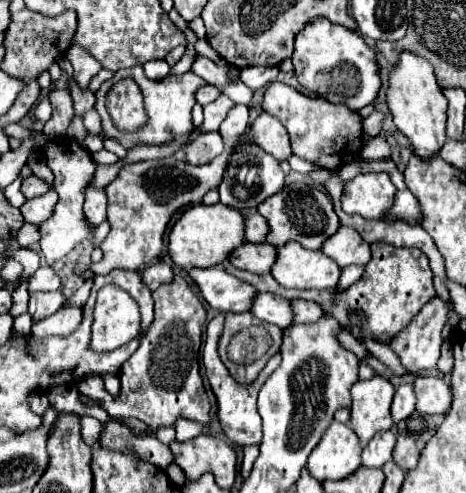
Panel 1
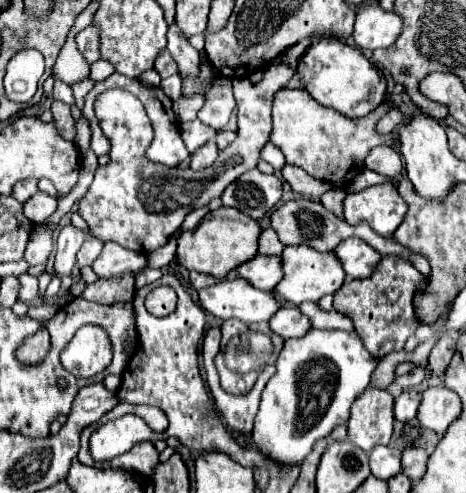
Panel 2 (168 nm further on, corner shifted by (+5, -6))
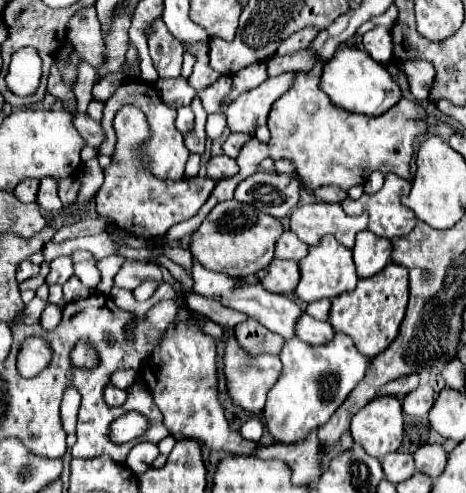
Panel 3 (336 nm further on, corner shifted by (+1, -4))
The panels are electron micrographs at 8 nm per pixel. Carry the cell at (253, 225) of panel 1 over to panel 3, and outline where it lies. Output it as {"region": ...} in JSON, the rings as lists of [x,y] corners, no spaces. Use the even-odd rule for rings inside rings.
{"region":[[[286,230],[282,234],[282,238],[278,240],[278,244],[276,244],[276,258],[280,258],[280,260],[296,260],[298,262],[308,254],[308,248],[310,246],[300,242],[294,232]]]}

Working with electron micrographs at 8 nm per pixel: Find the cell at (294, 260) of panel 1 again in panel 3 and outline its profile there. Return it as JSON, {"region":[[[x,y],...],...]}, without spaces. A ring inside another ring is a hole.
{"region":[[[324,236],[318,246],[310,248],[310,254],[300,260],[300,274],[302,278],[294,294],[298,300],[304,300],[304,302],[334,298],[338,294],[352,292],[358,282],[356,268],[352,262],[352,252],[346,246],[342,246],[334,236]]]}

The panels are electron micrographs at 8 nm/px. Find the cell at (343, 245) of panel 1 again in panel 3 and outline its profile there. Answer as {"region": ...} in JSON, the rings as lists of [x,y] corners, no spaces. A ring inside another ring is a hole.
{"region":[[[364,230],[356,236],[356,246],[352,248],[352,254],[354,254],[358,276],[370,278],[390,264],[392,242],[388,238],[380,238],[372,234],[370,230]]]}

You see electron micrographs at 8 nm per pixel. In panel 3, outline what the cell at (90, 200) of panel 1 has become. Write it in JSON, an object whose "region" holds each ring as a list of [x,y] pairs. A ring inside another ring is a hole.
{"region":[[[60,256],[52,260],[50,264],[50,274],[46,276],[46,284],[64,284],[72,276],[72,258],[70,256]]]}

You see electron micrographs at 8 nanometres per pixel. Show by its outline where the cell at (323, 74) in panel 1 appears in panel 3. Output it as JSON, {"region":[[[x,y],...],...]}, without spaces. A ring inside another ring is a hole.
{"region":[[[350,46],[338,48],[336,54],[326,62],[320,88],[330,96],[336,106],[366,116],[382,116],[402,98],[400,86],[394,82],[386,66],[374,62],[364,50]]]}

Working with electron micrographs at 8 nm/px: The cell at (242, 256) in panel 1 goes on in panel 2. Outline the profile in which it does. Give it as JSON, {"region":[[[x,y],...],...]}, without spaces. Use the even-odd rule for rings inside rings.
{"region":[[[258,254],[254,260],[248,260],[246,264],[240,264],[236,272],[258,290],[274,290],[274,286],[284,276],[280,256],[262,256],[262,254]]]}

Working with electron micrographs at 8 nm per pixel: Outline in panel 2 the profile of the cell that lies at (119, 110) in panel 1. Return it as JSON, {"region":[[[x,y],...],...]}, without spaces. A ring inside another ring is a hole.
{"region":[[[272,64],[270,68],[264,70],[264,78],[258,84],[252,84],[248,78],[232,80],[232,90],[234,90],[236,106],[238,106],[238,136],[228,148],[218,152],[218,160],[214,162],[212,168],[206,168],[206,170],[200,170],[200,172],[194,172],[190,168],[188,170],[168,168],[168,166],[154,164],[154,162],[146,160],[144,152],[146,152],[146,146],[152,142],[154,132],[152,132],[150,120],[148,120],[148,116],[142,108],[142,102],[134,94],[126,92],[124,88],[110,88],[106,92],[102,92],[102,96],[98,96],[98,100],[94,104],[94,110],[96,110],[96,116],[100,120],[100,128],[104,130],[112,148],[110,148],[110,164],[100,166],[96,170],[94,182],[90,184],[86,196],[80,202],[80,214],[86,220],[86,224],[90,228],[90,234],[94,238],[102,240],[102,242],[116,242],[116,244],[120,244],[128,250],[142,252],[142,254],[150,254],[150,252],[162,248],[168,242],[168,238],[182,226],[184,216],[188,212],[192,212],[192,210],[196,210],[204,204],[208,204],[210,200],[218,198],[224,192],[226,184],[234,182],[242,172],[258,166],[260,152],[270,142],[272,96],[274,96],[276,90],[284,88],[294,74],[296,74],[296,66],[288,68],[284,64]]]}

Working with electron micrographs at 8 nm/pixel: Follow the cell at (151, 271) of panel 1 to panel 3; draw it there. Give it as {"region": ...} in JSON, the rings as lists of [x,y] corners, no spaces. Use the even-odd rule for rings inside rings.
{"region":[[[126,260],[118,274],[114,276],[114,286],[134,290],[138,284],[142,284],[146,278],[154,278],[156,282],[162,282],[160,268],[156,264],[144,264],[138,260]]]}

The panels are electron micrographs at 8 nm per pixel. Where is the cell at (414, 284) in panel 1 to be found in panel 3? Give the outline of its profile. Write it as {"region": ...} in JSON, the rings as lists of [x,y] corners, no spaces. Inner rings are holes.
{"region":[[[388,264],[376,276],[360,280],[354,292],[340,294],[330,302],[332,308],[328,322],[332,324],[332,328],[342,334],[348,334],[354,340],[358,352],[372,358],[384,352],[398,336],[398,328],[408,304],[408,270],[400,264]]]}

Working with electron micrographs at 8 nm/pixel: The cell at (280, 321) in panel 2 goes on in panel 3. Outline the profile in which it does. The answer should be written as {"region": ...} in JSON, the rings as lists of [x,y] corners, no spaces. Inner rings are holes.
{"region":[[[304,314],[298,324],[296,324],[296,332],[298,332],[298,338],[306,344],[312,344],[312,346],[322,346],[326,344],[330,338],[334,338],[334,328],[328,324],[328,322],[320,322],[320,320],[314,320],[312,316]]]}

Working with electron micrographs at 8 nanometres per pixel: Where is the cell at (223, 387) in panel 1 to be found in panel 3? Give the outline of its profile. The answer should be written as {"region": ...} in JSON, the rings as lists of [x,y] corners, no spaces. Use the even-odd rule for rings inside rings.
{"region":[[[228,338],[224,364],[226,364],[224,372],[226,372],[226,380],[228,380],[228,392],[230,392],[230,398],[234,400],[234,404],[242,406],[250,414],[260,414],[262,408],[264,408],[268,390],[274,386],[274,382],[282,374],[280,358],[272,356],[272,354],[256,354],[256,356],[252,356],[246,350],[242,350],[234,338]]]}

